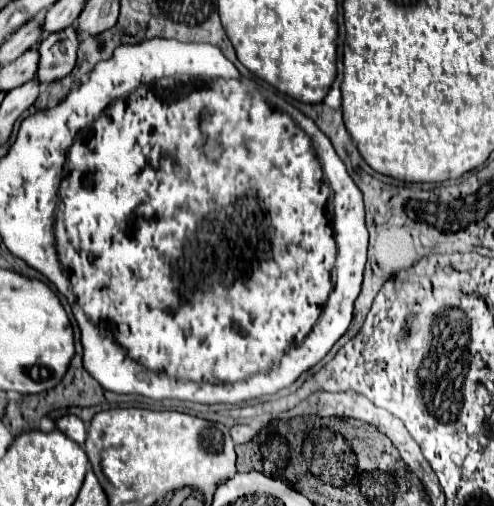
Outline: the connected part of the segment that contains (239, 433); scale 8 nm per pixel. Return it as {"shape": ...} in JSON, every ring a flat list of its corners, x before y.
{"shape":[[235,425,235,427,231,429,231,435,233,435,233,441,235,441,237,445,241,445,241,443,251,441,257,433,255,433,249,425]]}

